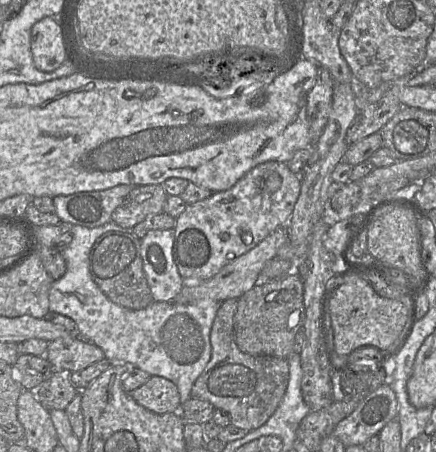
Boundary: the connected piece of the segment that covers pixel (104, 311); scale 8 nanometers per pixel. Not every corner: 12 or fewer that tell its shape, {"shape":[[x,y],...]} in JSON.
{"shape":[[73,225],[49,310],[111,362],[176,384],[181,404],[211,358],[220,302],[131,310],[93,281],[96,240]]}

